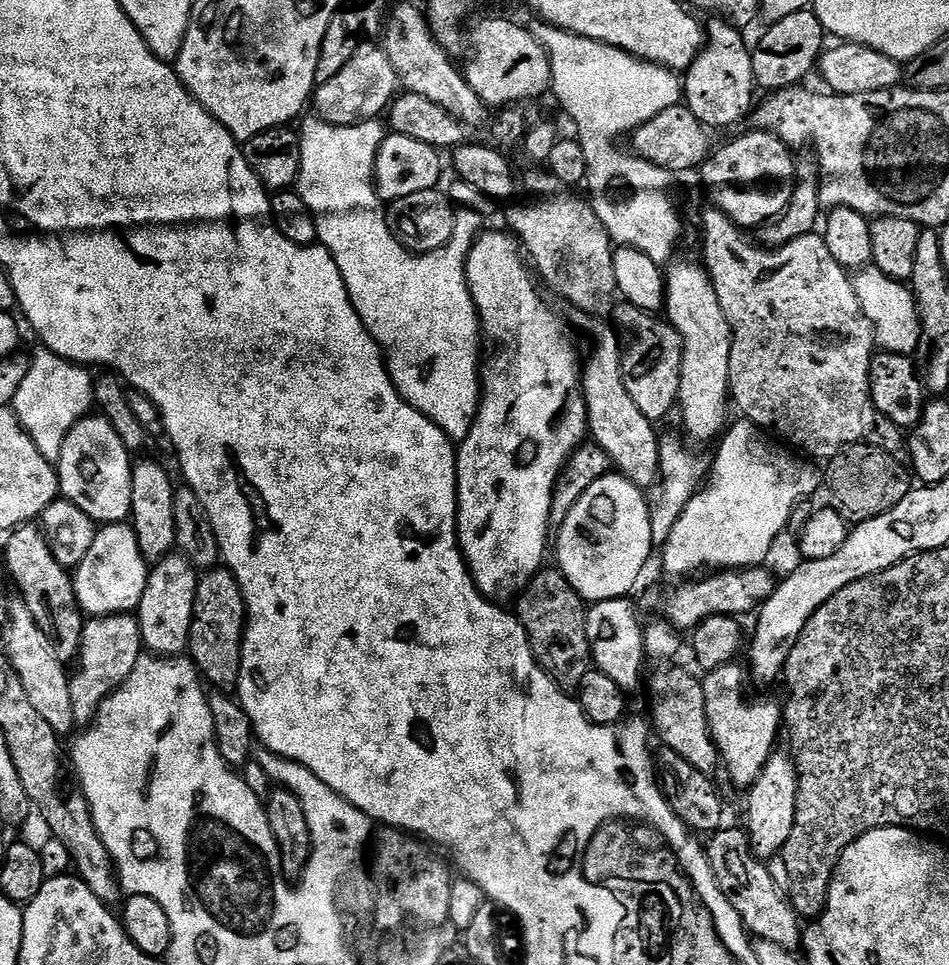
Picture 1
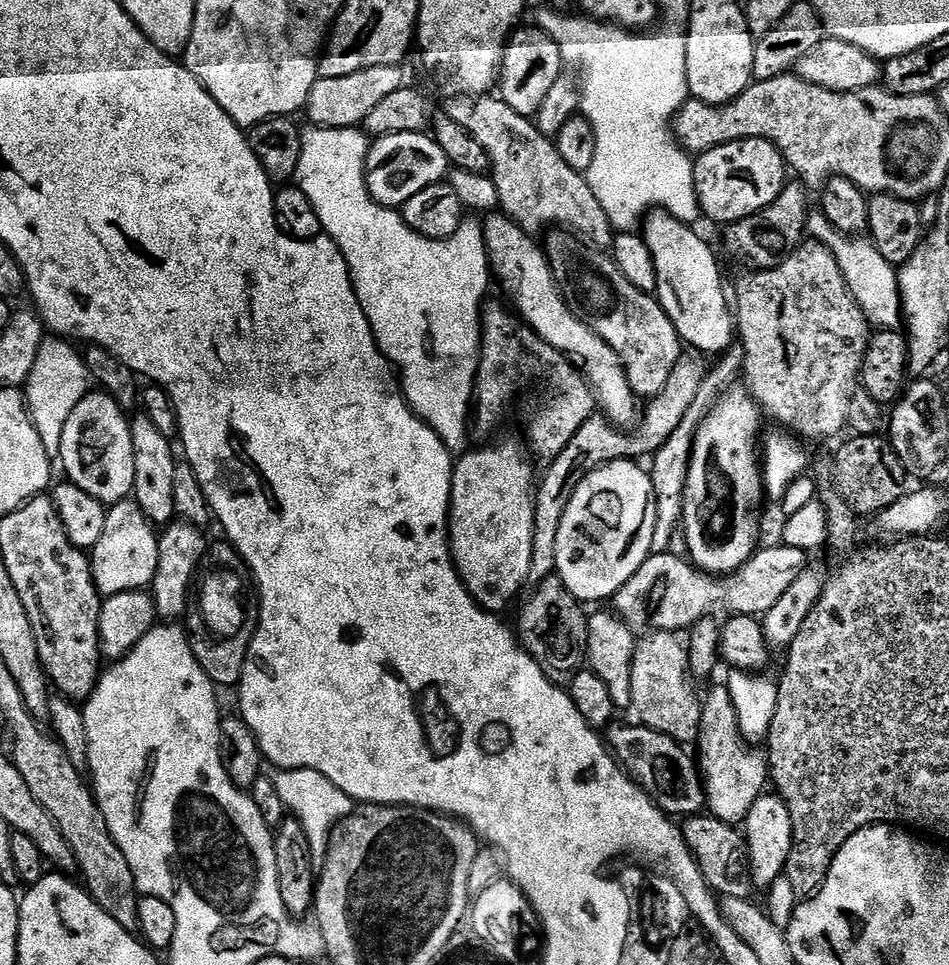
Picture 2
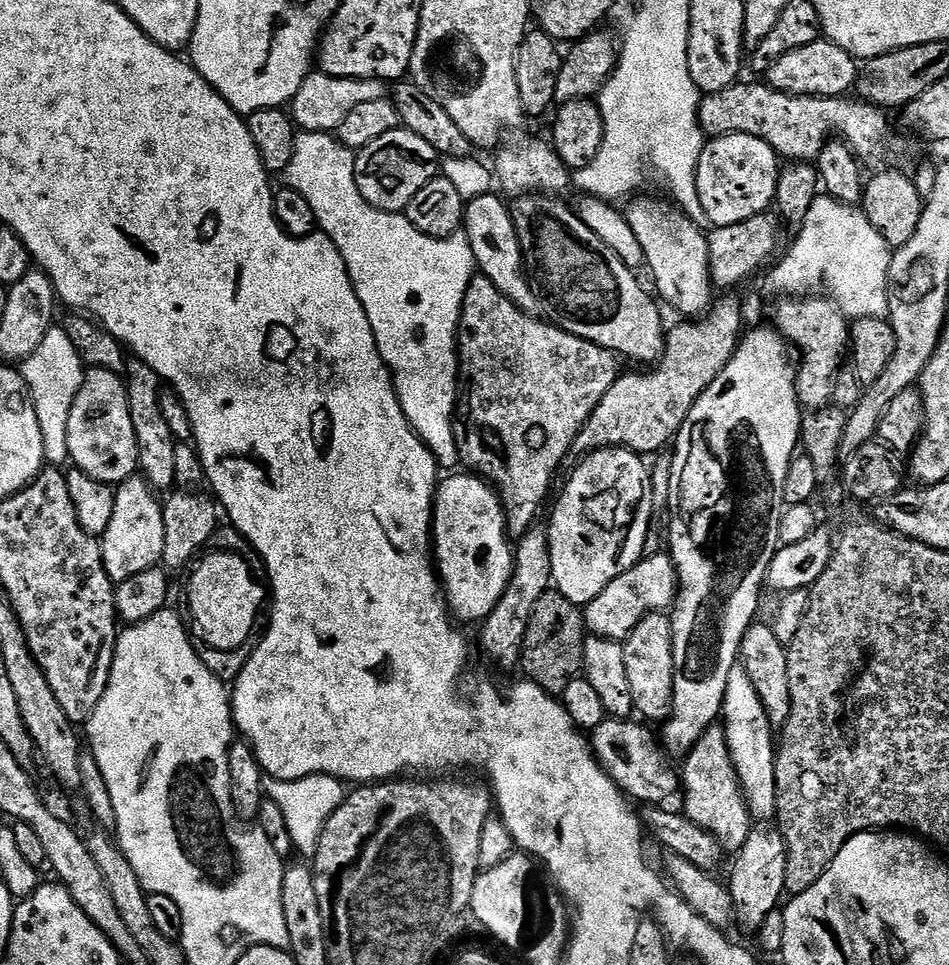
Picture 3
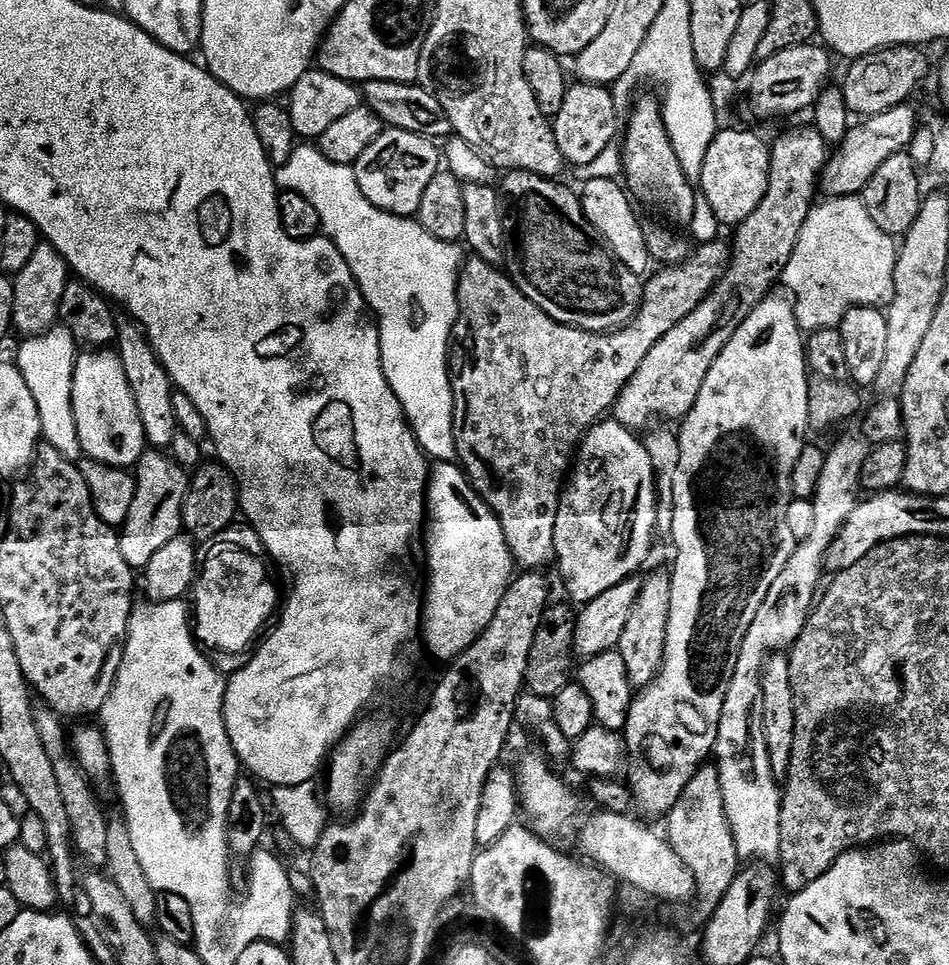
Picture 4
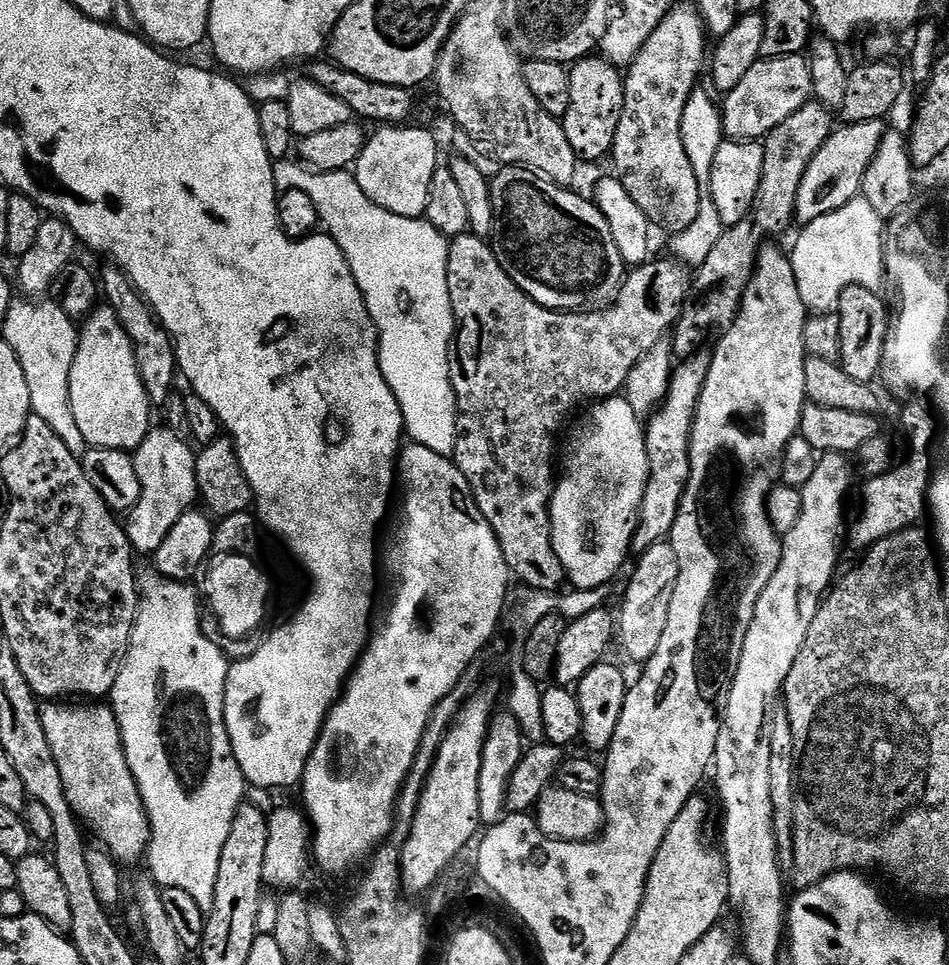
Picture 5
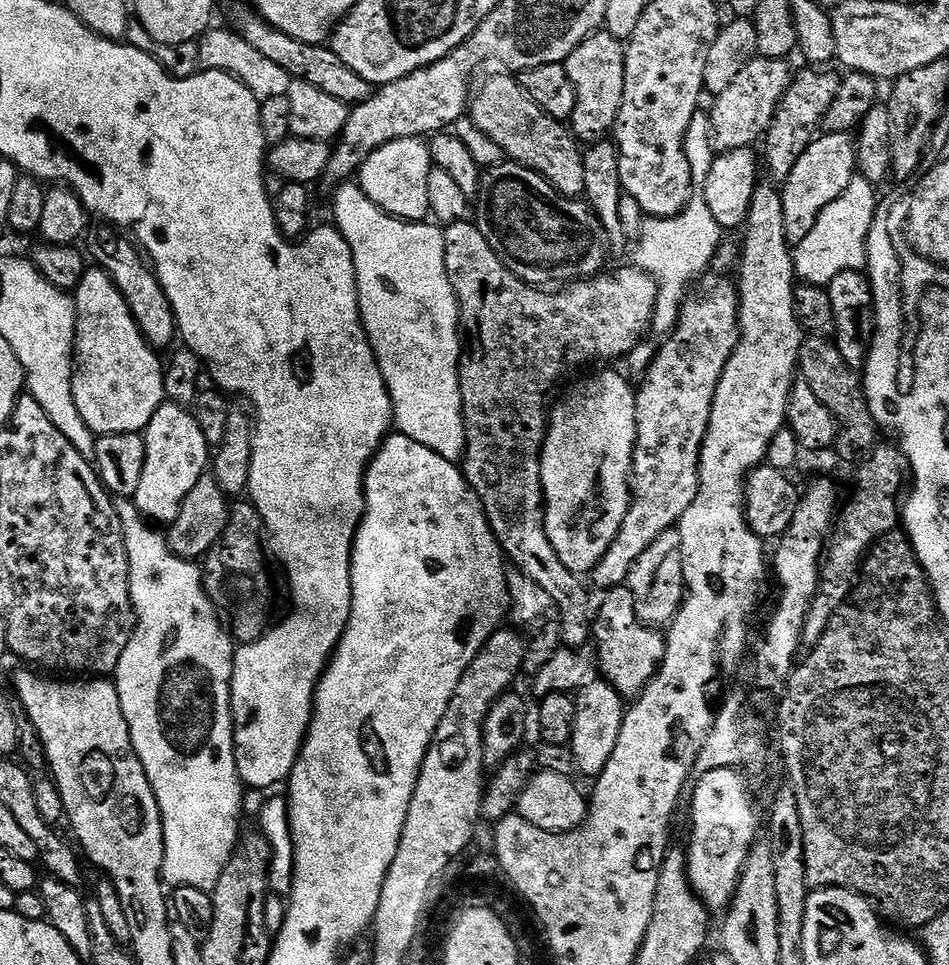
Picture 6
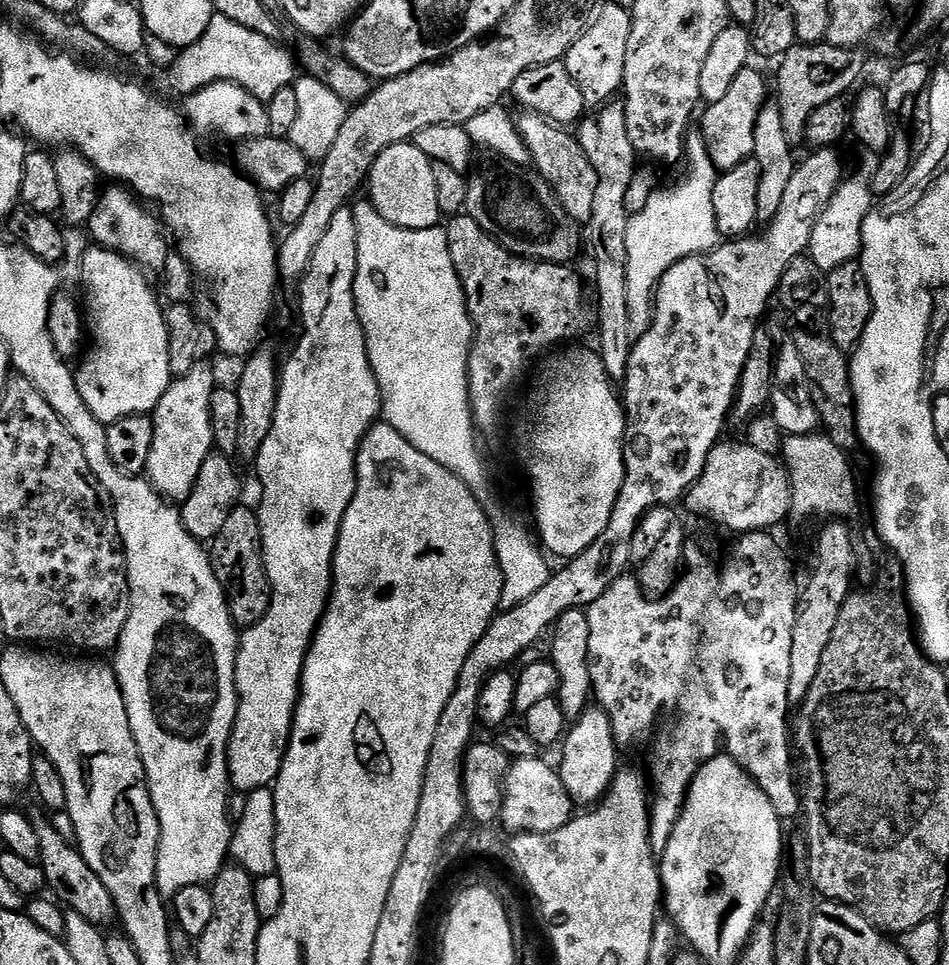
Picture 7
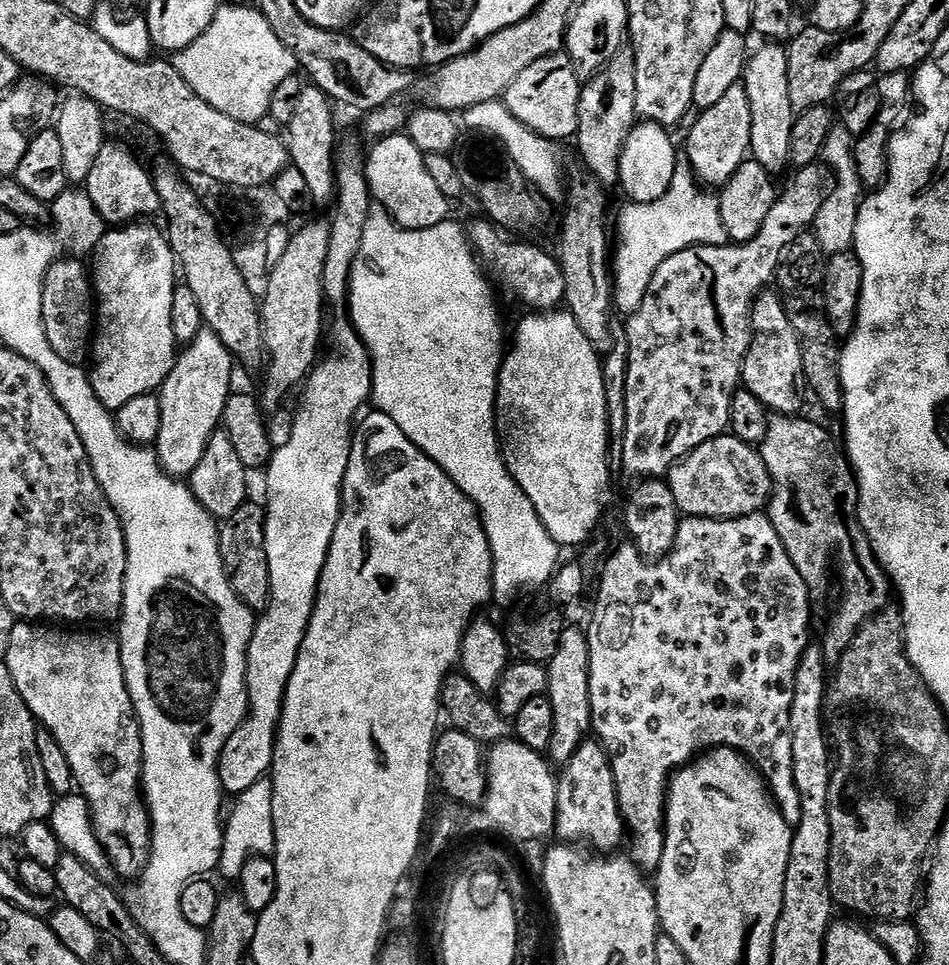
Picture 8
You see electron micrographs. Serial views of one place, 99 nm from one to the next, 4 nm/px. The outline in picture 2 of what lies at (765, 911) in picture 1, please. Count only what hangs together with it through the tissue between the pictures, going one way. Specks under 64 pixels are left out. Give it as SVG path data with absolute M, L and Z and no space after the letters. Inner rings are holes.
M701 814L687 817L683 821L682 831L686 846L713 893L742 900L753 895L752 872L748 868L748 842L739 827L722 822L711 814Z

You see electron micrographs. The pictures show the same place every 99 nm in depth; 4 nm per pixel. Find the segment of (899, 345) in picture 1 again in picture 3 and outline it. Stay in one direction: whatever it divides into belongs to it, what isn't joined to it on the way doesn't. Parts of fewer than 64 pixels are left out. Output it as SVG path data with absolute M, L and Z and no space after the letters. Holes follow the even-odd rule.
M827 194L817 195L798 232L800 237L793 242L792 249L784 257L781 255L767 273L762 288L769 297L804 298L824 284L823 291L845 317L852 320L887 317L888 271L893 249L859 207L838 202Z

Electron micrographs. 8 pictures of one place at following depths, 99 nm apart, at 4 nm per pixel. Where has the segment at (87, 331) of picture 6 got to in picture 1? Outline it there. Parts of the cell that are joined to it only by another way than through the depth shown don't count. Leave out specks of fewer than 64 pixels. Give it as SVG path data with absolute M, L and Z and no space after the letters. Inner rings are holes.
M89 414L72 427L66 442L62 442L58 461L59 495L74 502L74 506L97 525L123 524L132 515L130 478L133 463L128 448L122 438L118 438L118 430L110 426L105 416Z

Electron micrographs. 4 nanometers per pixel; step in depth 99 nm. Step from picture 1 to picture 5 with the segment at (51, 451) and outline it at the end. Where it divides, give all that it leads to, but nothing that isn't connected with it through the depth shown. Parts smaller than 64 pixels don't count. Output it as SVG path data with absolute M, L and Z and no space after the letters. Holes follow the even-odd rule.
M16 298L6 314L2 338L18 354L22 374L26 374L26 386L30 386L30 402L35 416L48 423L50 430L66 442L66 450L70 450L70 454L83 457L86 445L70 406L70 366L76 353L77 325L55 302Z

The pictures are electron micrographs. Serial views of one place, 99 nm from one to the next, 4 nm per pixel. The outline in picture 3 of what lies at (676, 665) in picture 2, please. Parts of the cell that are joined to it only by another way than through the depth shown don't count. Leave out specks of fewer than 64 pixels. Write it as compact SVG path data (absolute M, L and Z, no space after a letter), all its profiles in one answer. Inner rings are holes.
M650 612L634 626L634 630L623 641L624 653L626 654L626 678L630 681L630 698L632 707L637 713L645 716L643 719L663 722L672 714L672 695L674 694L674 650L672 649L672 622L667 615L660 612Z

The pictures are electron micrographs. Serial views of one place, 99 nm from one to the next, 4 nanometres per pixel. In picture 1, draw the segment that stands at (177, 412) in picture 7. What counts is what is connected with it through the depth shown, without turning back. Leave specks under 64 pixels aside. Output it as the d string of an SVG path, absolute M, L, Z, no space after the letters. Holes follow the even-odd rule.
M131 523L103 525L96 533L94 546L90 546L86 558L82 558L74 570L72 585L81 612L88 618L135 613L142 602L149 571L149 561L145 560L138 546L136 531Z

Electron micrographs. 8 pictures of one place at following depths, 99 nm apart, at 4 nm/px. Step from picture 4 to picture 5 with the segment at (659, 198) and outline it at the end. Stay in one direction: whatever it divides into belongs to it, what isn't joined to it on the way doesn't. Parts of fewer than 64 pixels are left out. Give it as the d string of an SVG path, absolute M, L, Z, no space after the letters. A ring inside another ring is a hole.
M678 2L671 8L648 38L646 44L638 50L634 62L629 64L624 76L624 101L622 102L622 118L618 118L618 130L614 134L614 142L610 153L610 161L616 167L615 179L624 187L623 195L633 200L641 213L652 226L661 228L667 234L675 234L682 230L690 230L694 226L694 218L698 218L700 209L700 187L694 174L694 166L690 166L690 158L686 158L686 146L682 142L682 114L686 102L697 89L696 75L700 67L706 64L706 29L704 20L695 3Z

